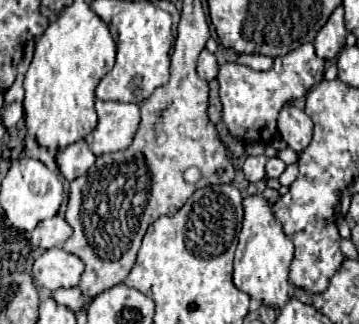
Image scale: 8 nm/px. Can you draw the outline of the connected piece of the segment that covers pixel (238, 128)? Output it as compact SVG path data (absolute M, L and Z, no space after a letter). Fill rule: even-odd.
M305 43L291 53L277 57L269 71L255 71L247 65L223 63L219 65L219 97L221 97L221 117L229 133L245 145L263 143L269 145L279 137L277 115L283 105L301 99L315 83L321 81L325 71L325 61L315 55L311 43Z

